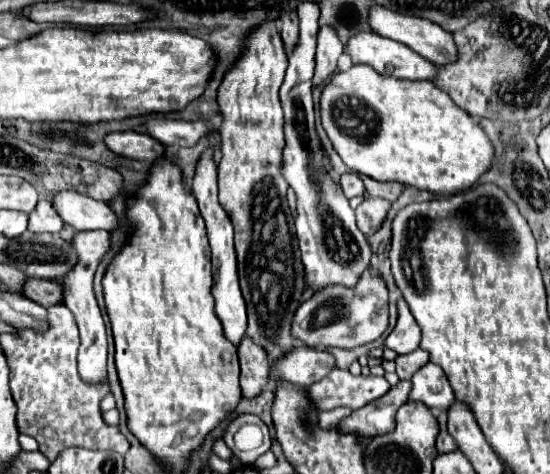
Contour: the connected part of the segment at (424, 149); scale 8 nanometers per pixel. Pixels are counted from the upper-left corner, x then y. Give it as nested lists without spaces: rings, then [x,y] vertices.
[[[353,64],[349,70],[333,74],[325,84],[321,94],[321,124],[343,164],[353,172],[381,182],[409,184],[435,194],[457,194],[471,188],[493,160],[493,146],[479,124],[465,110],[459,110],[433,82],[383,76],[367,64]]]

